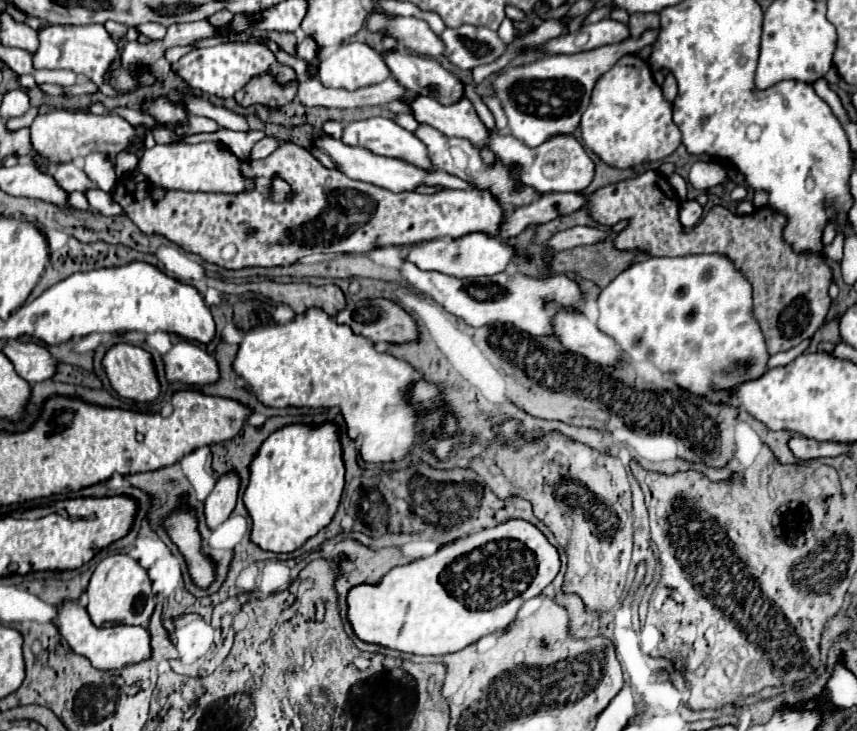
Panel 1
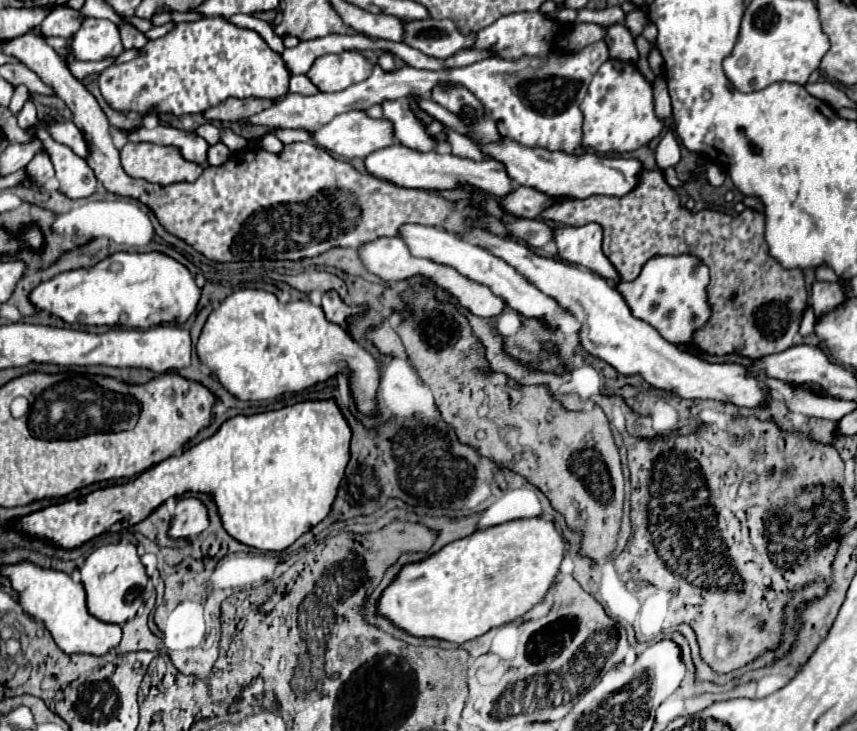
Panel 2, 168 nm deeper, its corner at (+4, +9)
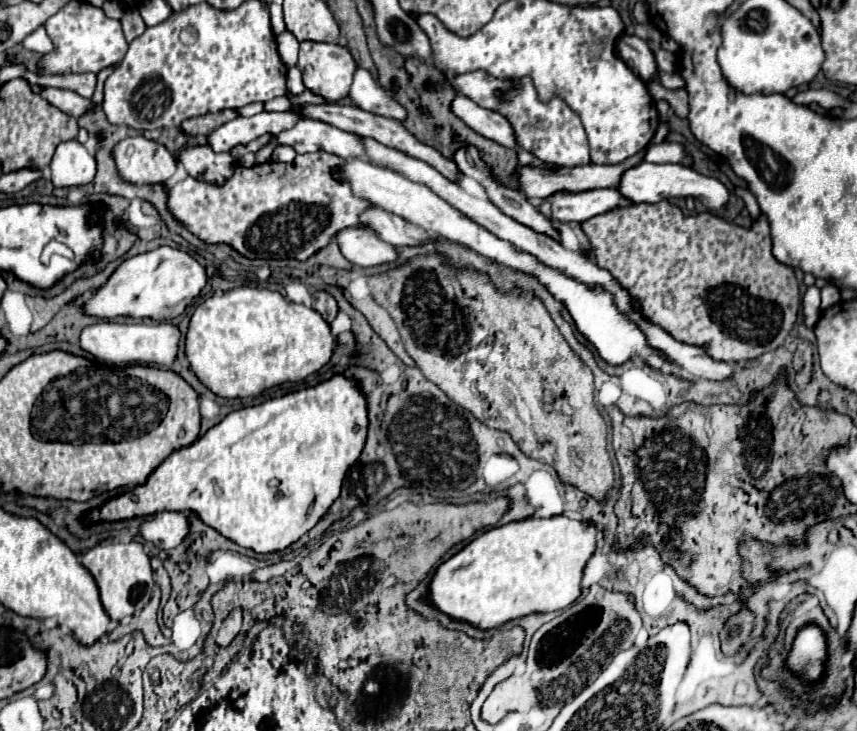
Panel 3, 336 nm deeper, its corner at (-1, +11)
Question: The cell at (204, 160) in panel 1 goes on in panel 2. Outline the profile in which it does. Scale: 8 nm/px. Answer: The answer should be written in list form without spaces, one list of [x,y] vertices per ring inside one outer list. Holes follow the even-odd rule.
[[[126,142],[120,150],[122,168],[132,178],[142,178],[156,184],[194,182],[206,170],[206,164],[194,164],[174,146],[158,146],[150,142]]]

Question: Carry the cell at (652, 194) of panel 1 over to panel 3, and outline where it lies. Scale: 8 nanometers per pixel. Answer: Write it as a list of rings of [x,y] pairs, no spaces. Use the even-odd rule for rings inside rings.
[[[663,200],[657,204],[633,204],[595,216],[583,222],[583,232],[591,242],[597,266],[609,270],[629,290],[653,324],[673,334],[679,342],[701,346],[713,360],[741,362],[759,358],[779,348],[797,320],[801,304],[799,284],[793,268],[773,256],[765,216],[747,230],[709,212],[683,216],[677,206]]]

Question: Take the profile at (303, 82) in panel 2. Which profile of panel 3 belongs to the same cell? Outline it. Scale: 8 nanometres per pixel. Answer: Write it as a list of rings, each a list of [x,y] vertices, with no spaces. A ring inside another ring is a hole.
[[[295,66],[289,68],[289,72],[287,72],[287,90],[289,90],[293,96],[305,92],[305,86],[303,86],[303,80],[301,80],[301,72],[299,72]]]

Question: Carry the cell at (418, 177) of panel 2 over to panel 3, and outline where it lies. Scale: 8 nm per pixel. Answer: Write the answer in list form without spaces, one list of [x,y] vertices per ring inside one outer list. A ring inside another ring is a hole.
[[[641,150],[639,154],[627,158],[627,162],[615,164],[615,166],[599,166],[599,164],[589,164],[589,166],[579,166],[579,168],[559,168],[559,170],[537,170],[537,168],[527,168],[521,166],[519,168],[519,178],[521,178],[521,190],[533,198],[549,198],[551,194],[557,192],[587,192],[587,190],[597,190],[597,188],[619,188],[619,178],[623,176],[623,170],[635,168],[643,162],[647,150]]]

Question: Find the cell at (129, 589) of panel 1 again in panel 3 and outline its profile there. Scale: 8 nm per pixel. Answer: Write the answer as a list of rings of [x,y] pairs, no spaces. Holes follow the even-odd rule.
[[[135,540],[123,544],[99,544],[93,546],[83,558],[83,566],[93,574],[99,592],[101,592],[101,602],[109,614],[111,620],[119,622],[123,616],[131,616],[137,610],[141,610],[151,594],[153,594],[153,570],[149,566],[149,556],[143,552],[143,546]]]

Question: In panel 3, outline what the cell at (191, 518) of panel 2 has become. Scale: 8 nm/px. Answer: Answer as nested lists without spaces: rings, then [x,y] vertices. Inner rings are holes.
[[[159,512],[155,518],[141,522],[139,534],[141,538],[153,542],[161,550],[171,550],[179,546],[179,542],[187,536],[189,522],[181,512]]]

